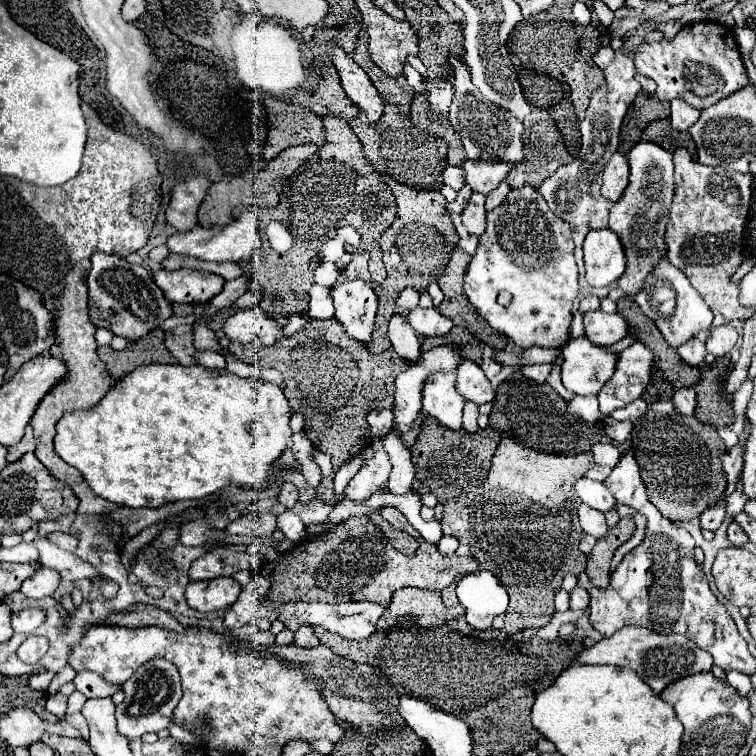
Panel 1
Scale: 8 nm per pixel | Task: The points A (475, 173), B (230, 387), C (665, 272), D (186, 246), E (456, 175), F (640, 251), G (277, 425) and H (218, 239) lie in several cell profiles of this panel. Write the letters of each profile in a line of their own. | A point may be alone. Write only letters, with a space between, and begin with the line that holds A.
A
B G
C
D H
E
F

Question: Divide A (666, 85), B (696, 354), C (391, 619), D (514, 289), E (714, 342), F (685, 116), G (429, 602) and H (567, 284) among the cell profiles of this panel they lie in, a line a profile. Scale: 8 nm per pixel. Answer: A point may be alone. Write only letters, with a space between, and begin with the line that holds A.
A
B
C G
D H
E
F

